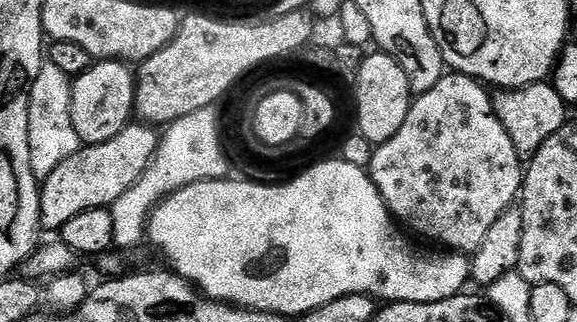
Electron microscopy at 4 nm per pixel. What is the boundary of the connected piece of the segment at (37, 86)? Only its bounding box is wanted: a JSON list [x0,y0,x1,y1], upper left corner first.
[28,62,83,180]

